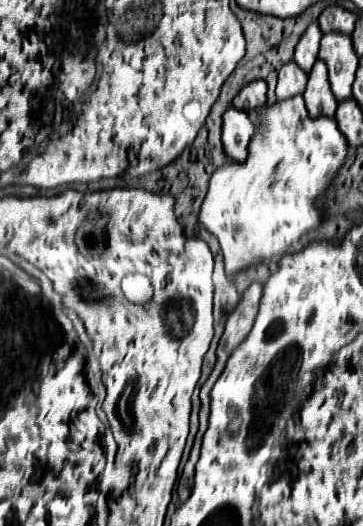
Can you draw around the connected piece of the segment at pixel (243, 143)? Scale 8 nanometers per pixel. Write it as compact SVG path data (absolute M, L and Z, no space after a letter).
M228 108L222 126L222 144L226 156L234 162L244 162L252 136L254 136L254 124L250 116L236 108Z

